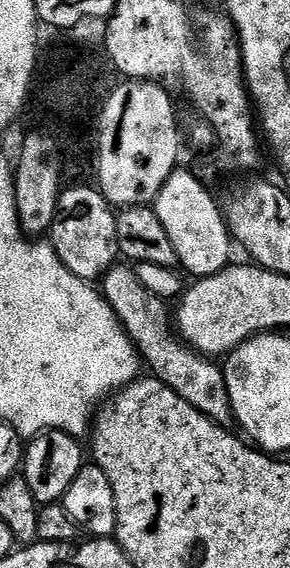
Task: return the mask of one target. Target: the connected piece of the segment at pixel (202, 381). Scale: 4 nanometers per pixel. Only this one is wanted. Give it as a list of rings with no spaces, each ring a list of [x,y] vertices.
[[[115,265],[106,272],[100,283],[100,290],[105,295],[116,317],[122,323],[130,340],[138,348],[141,362],[151,367],[153,378],[168,385],[188,405],[200,409],[212,421],[221,427],[229,428],[232,414],[226,387],[226,371],[213,358],[197,353],[176,334],[172,322],[172,311],[169,311],[167,300],[156,297],[156,293],[148,293],[144,285],[140,285],[140,277],[133,266]]]

